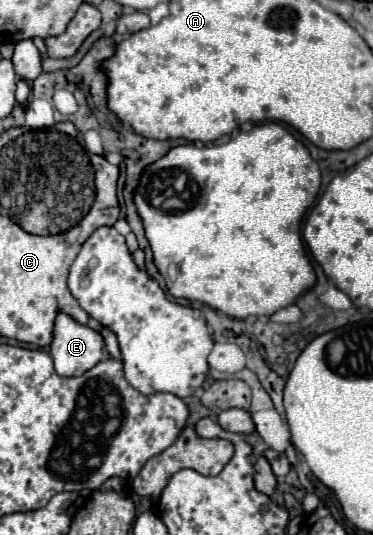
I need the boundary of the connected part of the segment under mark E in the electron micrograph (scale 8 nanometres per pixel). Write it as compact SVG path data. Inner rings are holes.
M57 315L49 353L61 377L79 377L103 359L105 341L97 331L75 323L69 315Z

